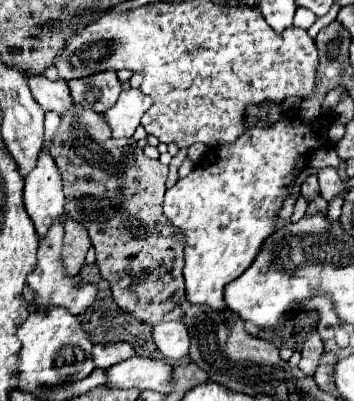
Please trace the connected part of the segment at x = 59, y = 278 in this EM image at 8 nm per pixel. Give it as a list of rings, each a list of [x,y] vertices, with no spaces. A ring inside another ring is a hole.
[[[59,217],[47,231],[47,237],[39,239],[39,253],[37,253],[37,265],[33,273],[27,277],[27,285],[37,293],[37,309],[45,309],[49,305],[65,307],[69,313],[77,315],[83,313],[97,295],[97,287],[77,287],[73,277],[67,277],[61,265],[61,247],[63,247],[63,225],[65,217]]]

